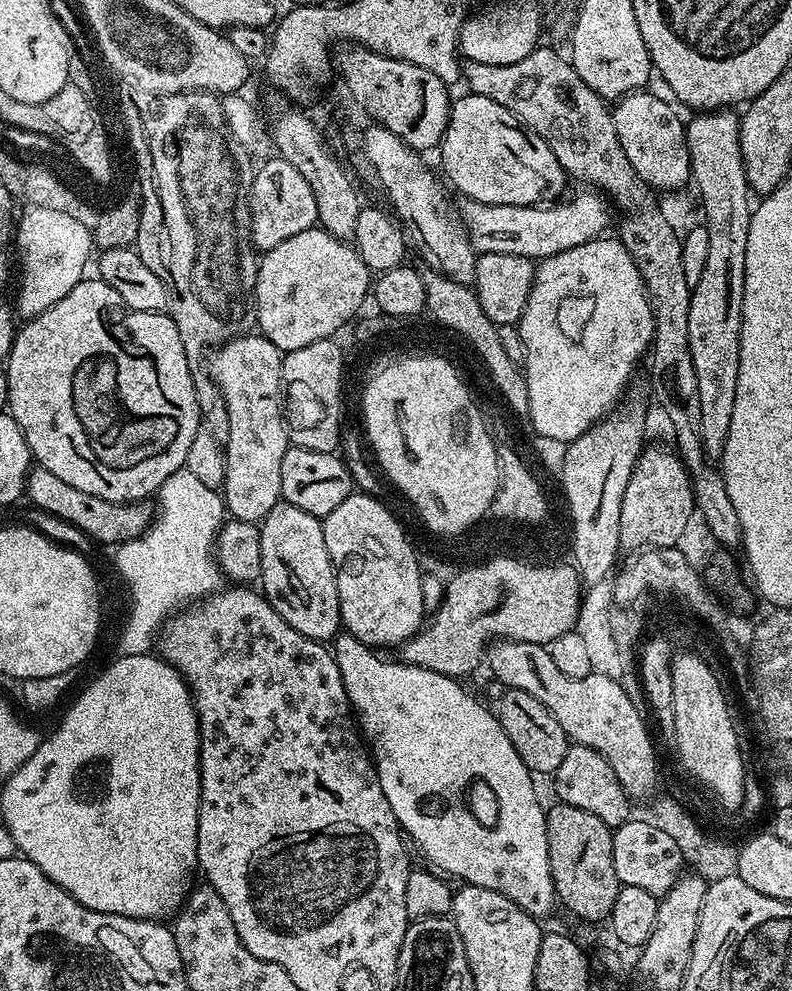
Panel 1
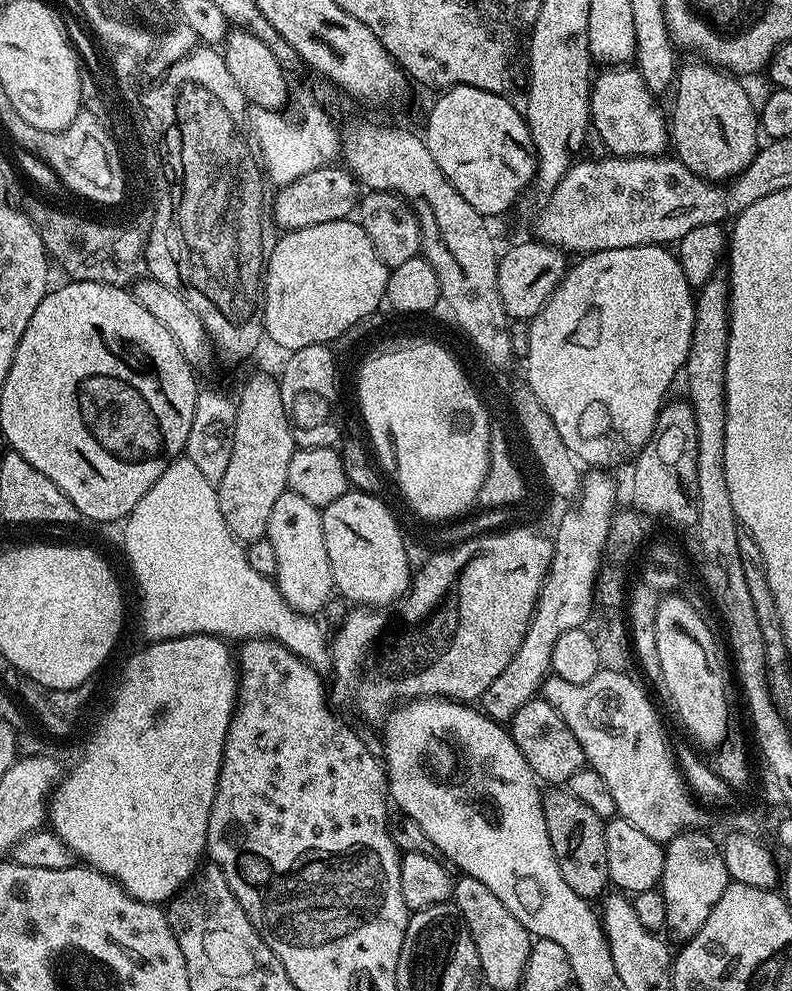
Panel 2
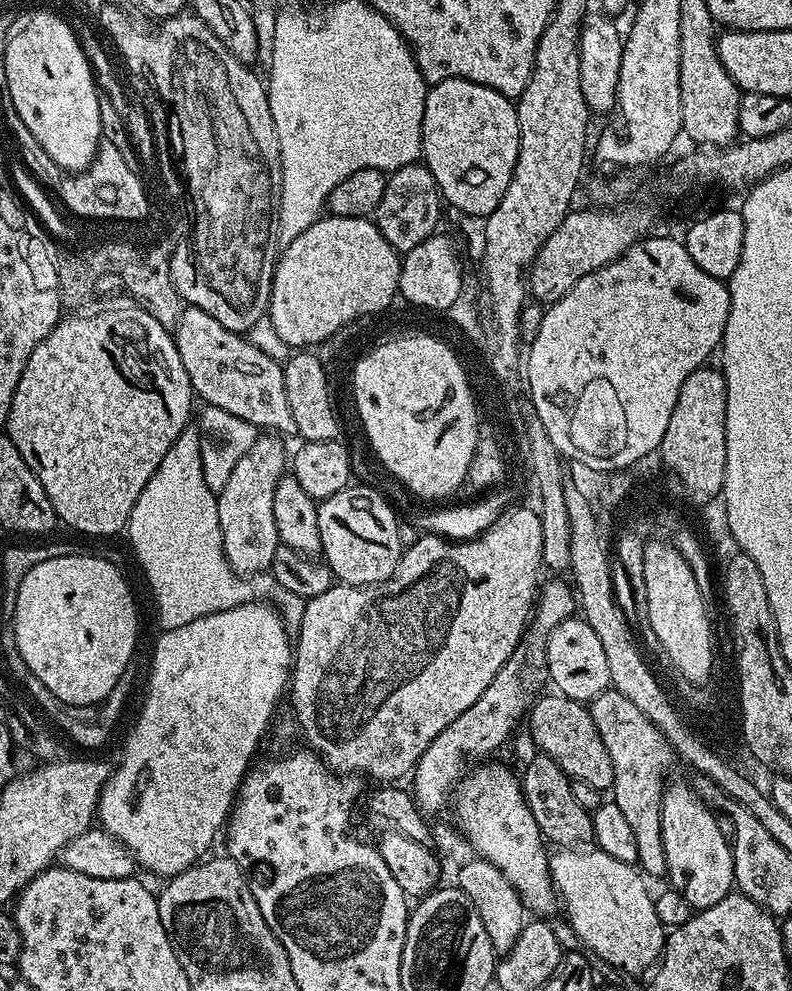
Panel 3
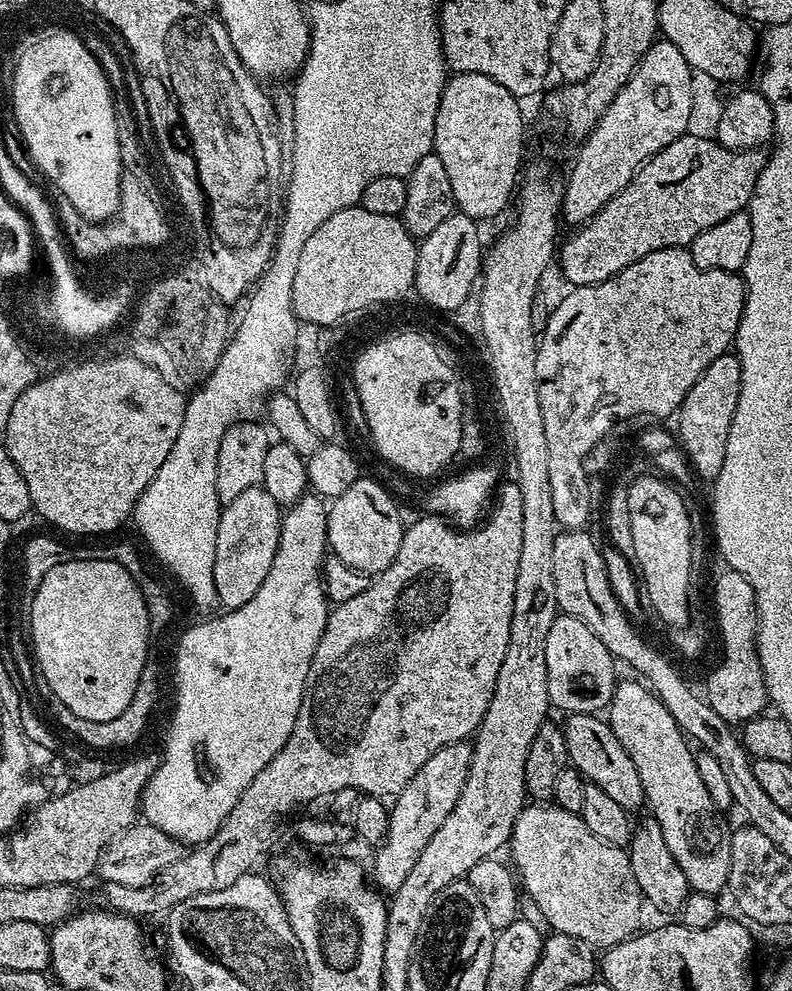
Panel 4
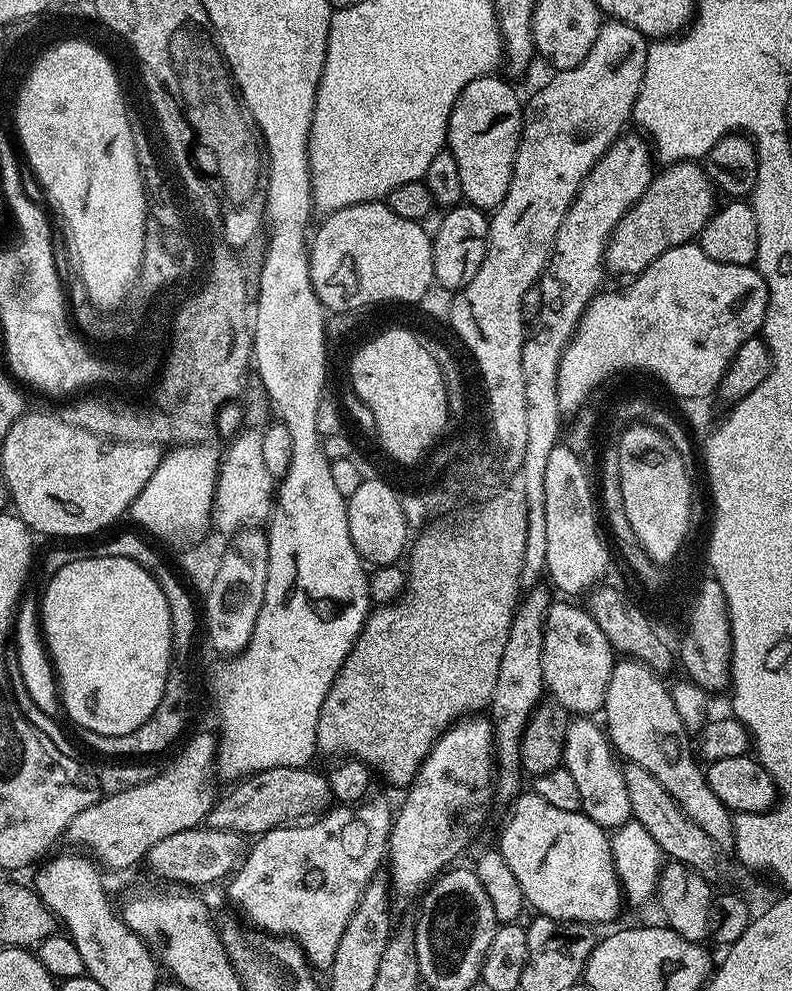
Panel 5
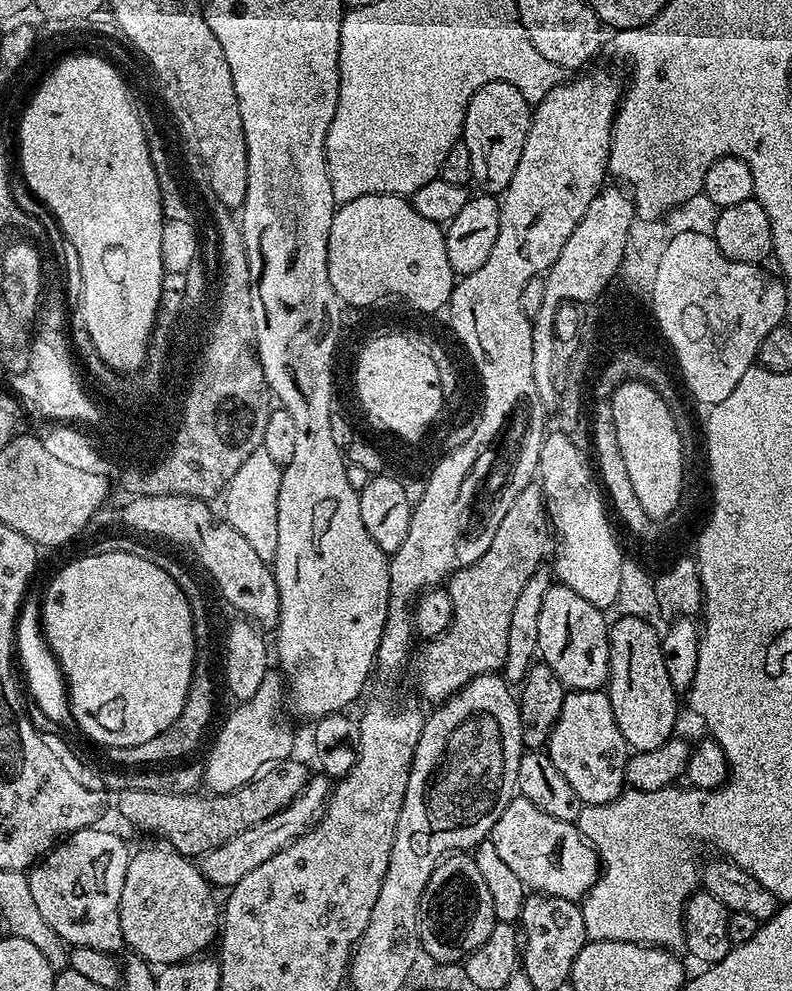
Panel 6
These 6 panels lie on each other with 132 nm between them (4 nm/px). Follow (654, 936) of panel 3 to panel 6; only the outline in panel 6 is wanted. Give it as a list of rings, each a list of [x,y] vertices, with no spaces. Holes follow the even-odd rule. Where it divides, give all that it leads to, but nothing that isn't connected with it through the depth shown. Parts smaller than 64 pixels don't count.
[[[519,794],[502,810],[502,818],[494,822],[490,839],[510,870],[522,878],[525,889],[536,894],[579,901],[596,885],[602,871],[596,849],[585,840],[575,823],[552,818]]]

